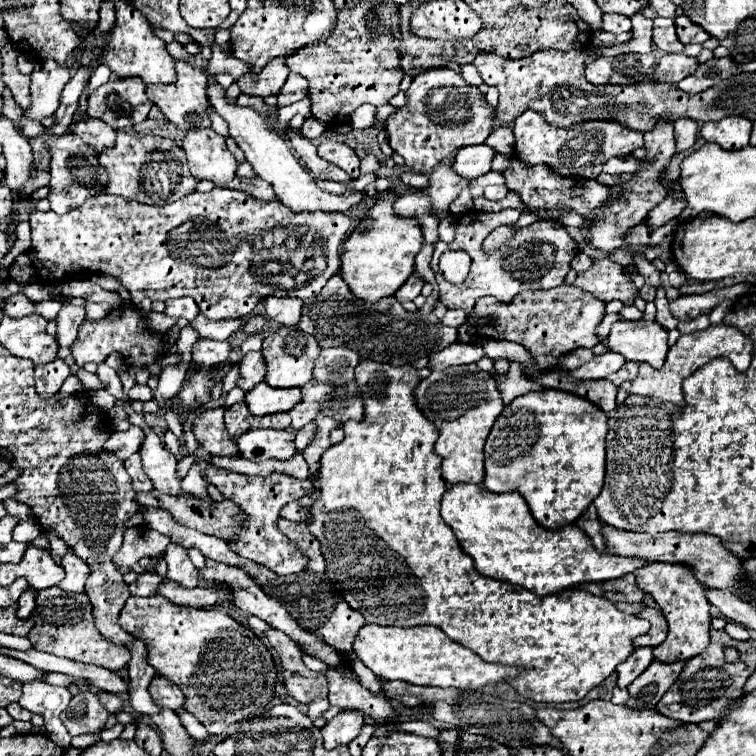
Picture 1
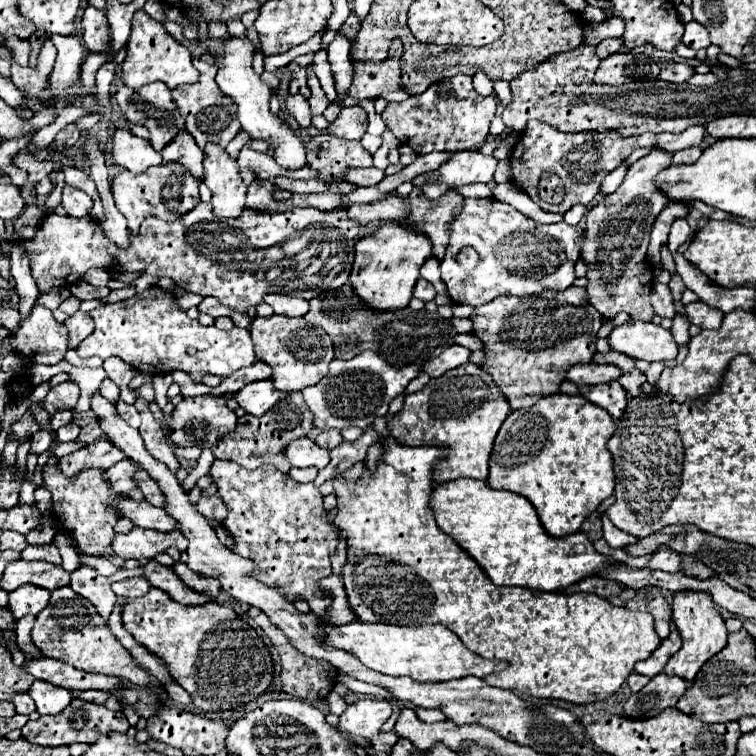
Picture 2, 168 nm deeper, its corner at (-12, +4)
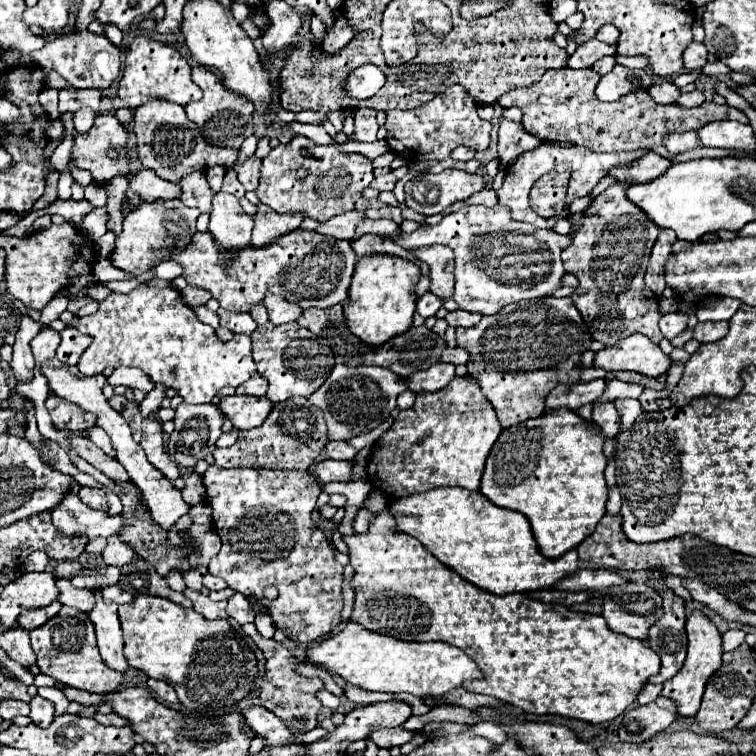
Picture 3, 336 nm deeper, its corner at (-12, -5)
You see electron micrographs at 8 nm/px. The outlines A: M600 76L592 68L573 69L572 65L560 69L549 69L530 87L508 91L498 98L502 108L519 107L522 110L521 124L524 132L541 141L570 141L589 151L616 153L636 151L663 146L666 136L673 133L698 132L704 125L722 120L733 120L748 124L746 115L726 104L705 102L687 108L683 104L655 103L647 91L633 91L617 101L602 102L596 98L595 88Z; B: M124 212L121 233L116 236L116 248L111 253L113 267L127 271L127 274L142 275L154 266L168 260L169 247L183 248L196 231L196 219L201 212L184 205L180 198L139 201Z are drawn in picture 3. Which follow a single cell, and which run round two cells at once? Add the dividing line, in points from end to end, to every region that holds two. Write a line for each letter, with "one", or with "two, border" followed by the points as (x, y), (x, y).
A: one
B: one

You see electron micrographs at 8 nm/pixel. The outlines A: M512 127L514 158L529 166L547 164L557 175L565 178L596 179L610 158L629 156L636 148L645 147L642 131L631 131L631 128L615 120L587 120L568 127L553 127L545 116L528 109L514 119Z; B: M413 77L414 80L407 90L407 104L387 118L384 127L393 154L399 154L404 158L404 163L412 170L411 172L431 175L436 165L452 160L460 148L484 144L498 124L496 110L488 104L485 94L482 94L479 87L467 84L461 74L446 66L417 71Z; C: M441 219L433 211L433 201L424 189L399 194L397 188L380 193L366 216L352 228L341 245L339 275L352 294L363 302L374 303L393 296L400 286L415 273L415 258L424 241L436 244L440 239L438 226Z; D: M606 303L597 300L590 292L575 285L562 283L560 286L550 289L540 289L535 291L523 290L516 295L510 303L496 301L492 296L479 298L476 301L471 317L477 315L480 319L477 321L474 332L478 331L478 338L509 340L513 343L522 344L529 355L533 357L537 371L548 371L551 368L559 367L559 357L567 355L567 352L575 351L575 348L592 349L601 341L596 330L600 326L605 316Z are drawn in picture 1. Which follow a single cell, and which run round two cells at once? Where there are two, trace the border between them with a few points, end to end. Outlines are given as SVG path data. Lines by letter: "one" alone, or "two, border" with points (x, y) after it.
A: one
B: one
C: two, border (401, 195), (393, 203), (393, 210), (400, 215), (415, 217), (425, 240)
D: one

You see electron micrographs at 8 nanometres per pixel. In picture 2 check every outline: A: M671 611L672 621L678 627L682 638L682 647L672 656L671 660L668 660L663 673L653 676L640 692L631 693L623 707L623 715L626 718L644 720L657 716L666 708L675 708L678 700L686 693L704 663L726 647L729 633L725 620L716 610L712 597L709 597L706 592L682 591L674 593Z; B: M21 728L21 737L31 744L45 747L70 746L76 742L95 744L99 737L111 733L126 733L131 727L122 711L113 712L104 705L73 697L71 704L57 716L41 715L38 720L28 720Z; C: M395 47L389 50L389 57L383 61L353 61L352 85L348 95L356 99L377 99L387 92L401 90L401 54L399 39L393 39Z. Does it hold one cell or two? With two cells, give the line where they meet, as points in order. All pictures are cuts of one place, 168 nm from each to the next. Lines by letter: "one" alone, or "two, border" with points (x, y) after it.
A: two, border (663, 673), (677, 675), (689, 684)
B: one
C: one

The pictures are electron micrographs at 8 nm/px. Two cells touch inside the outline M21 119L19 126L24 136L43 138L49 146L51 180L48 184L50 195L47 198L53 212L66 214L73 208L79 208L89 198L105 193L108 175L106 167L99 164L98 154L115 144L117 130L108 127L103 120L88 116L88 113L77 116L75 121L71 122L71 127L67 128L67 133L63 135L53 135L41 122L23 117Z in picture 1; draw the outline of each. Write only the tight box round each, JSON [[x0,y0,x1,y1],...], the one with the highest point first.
[[67,113,117,154],[19,117,108,215]]

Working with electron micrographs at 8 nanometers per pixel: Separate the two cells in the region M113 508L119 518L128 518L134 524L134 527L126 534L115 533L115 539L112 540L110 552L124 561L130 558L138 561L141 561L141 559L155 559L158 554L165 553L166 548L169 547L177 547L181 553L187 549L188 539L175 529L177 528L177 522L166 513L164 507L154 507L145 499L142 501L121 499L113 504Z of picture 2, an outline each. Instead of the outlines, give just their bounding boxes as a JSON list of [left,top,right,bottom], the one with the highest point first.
[[113,499,177,532],[110,526,188,561]]

